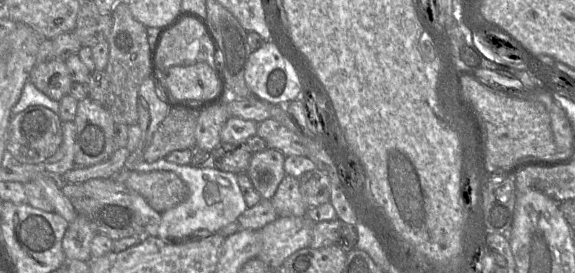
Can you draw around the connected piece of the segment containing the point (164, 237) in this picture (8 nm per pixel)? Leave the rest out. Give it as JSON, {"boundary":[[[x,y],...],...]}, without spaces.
{"boundary":[[[166,159],[152,163],[143,161],[133,170],[150,172],[154,170],[171,171],[177,174],[188,186],[189,197],[178,206],[162,213],[158,228],[158,237],[165,243],[175,246],[189,243],[189,238],[179,241],[179,237],[196,233],[197,236],[209,236],[235,221],[248,207],[237,181],[237,174],[224,172],[217,168],[195,168],[191,165],[177,165]]]}

